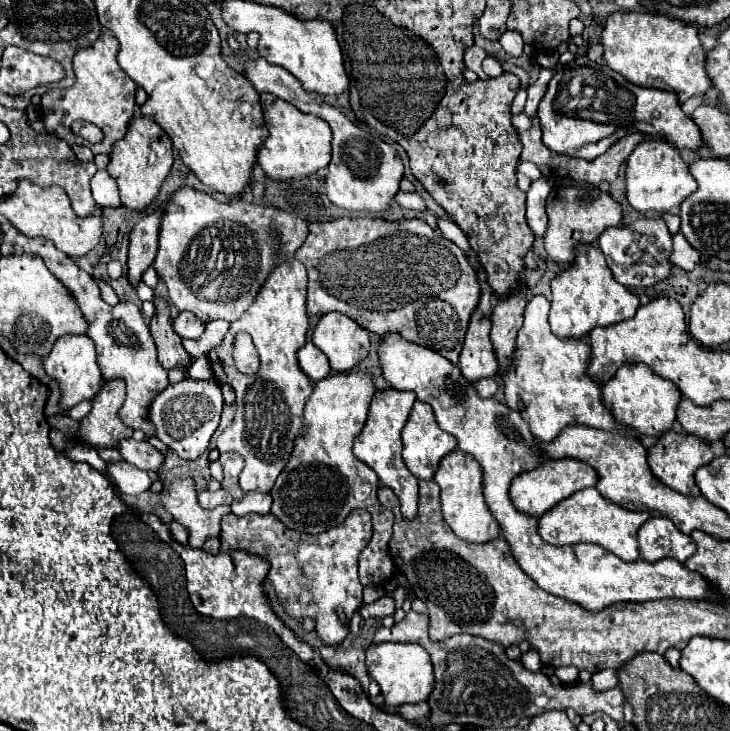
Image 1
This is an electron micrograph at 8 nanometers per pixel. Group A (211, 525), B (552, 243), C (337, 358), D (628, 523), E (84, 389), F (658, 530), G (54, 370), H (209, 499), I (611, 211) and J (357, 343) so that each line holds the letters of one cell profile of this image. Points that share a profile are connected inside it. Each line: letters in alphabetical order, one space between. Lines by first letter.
A
B I
C J
D
E G
F
H

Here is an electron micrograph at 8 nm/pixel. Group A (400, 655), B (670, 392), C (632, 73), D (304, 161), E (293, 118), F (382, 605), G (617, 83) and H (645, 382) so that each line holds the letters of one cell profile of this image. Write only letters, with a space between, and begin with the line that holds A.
A
B H
C
D E
F
G

